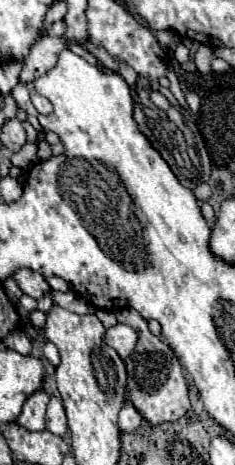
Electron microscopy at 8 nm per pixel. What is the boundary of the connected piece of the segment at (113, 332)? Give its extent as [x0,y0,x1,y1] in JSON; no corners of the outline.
[104,324,138,360]

